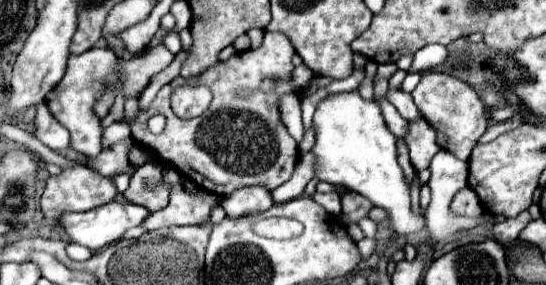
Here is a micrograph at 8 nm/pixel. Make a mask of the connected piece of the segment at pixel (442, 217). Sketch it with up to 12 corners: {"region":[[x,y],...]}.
{"region":[[441,149],[429,169],[431,203],[424,216],[433,251],[491,215],[461,217],[453,195],[469,185],[469,163]]}

